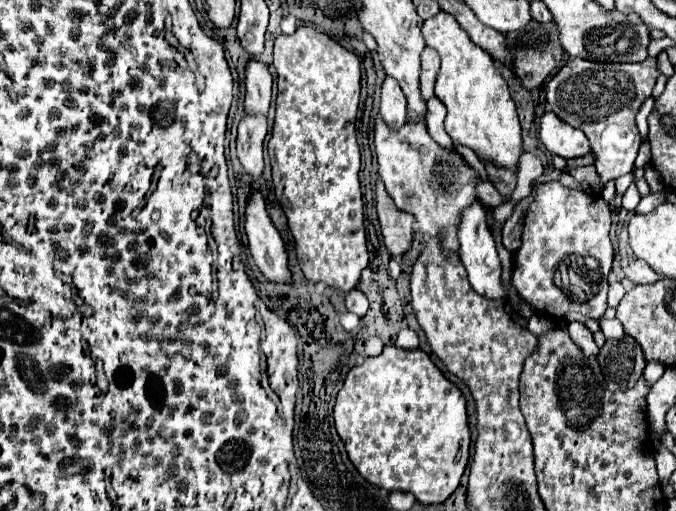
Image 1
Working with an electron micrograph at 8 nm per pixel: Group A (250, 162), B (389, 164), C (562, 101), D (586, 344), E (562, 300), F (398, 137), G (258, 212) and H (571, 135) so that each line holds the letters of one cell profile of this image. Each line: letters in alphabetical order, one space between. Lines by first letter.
A
B F
C
D
E
G
H

